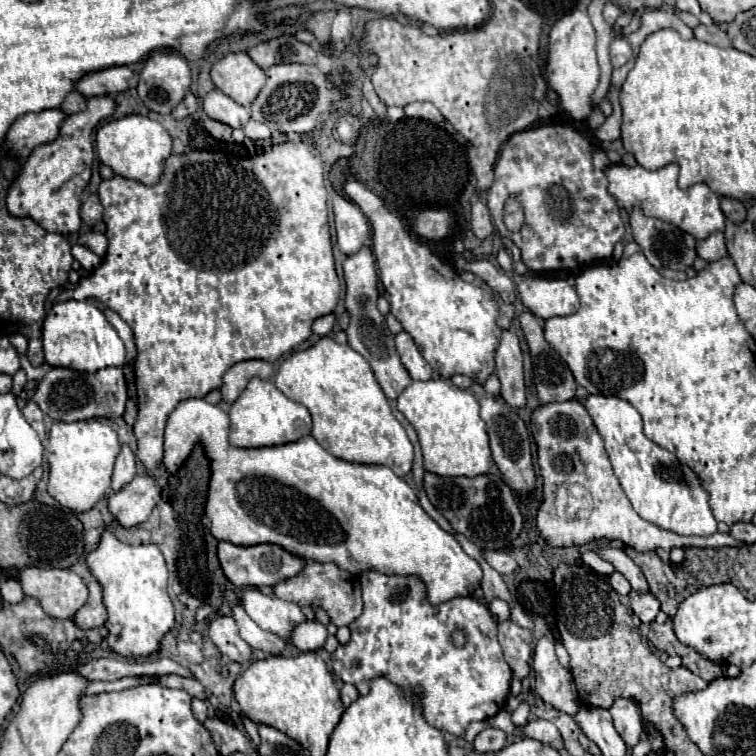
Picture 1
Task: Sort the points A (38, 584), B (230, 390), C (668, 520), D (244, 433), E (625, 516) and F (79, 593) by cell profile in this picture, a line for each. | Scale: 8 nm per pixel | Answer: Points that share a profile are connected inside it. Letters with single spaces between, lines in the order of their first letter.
A F
B
C
D
E

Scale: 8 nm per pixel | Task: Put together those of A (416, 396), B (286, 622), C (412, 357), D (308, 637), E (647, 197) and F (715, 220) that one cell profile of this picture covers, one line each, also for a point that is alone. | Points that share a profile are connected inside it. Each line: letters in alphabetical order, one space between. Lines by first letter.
A
B
C
D
E F

